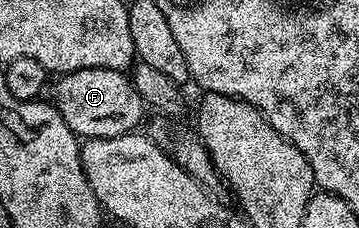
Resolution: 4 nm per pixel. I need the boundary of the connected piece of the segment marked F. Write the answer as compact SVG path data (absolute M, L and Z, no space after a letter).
M85 68L57 77L52 103L74 135L86 140L116 138L133 133L142 120L144 101L134 88L134 81L125 71L107 68Z

